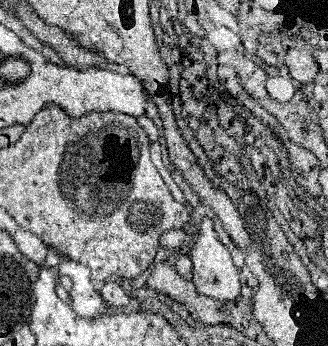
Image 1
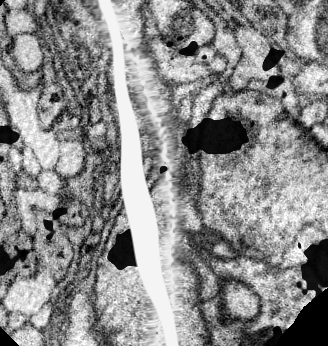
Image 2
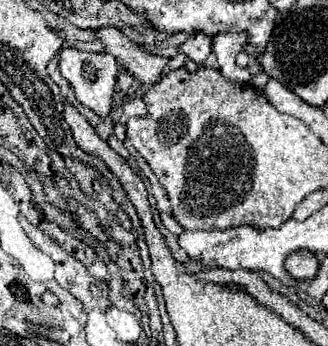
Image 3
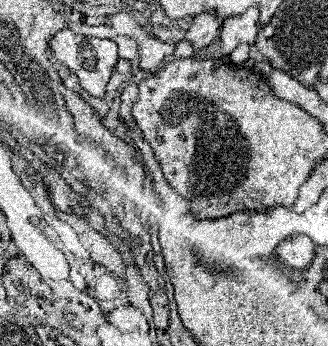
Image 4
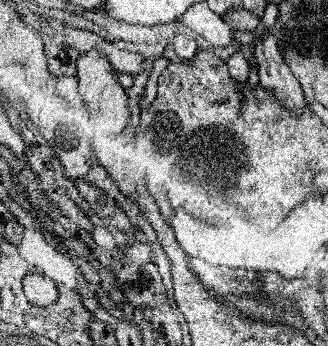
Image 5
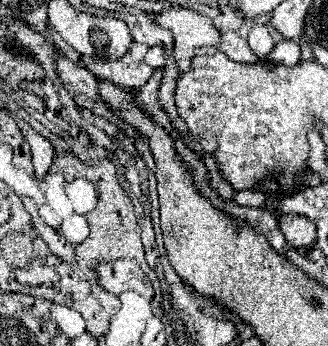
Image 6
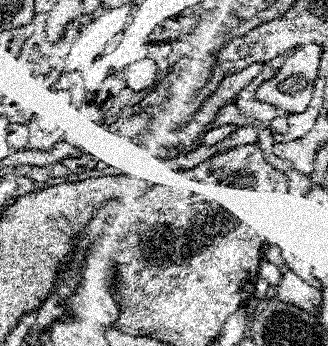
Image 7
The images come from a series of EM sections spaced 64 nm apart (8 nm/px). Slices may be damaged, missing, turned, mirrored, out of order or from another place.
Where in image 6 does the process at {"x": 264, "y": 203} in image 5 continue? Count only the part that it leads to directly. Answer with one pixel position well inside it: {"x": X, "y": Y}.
{"x": 254, "y": 118}

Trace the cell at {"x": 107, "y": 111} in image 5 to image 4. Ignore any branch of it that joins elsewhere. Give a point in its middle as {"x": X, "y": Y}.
{"x": 92, "y": 59}

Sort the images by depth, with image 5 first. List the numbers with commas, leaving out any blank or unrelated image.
5, 1, 3, 4, 7, 2, 6

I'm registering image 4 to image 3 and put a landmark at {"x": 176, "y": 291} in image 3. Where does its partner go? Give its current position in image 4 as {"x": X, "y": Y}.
{"x": 185, "y": 289}

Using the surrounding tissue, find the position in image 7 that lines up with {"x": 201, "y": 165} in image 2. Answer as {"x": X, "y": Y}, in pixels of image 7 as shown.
{"x": 177, "y": 193}

